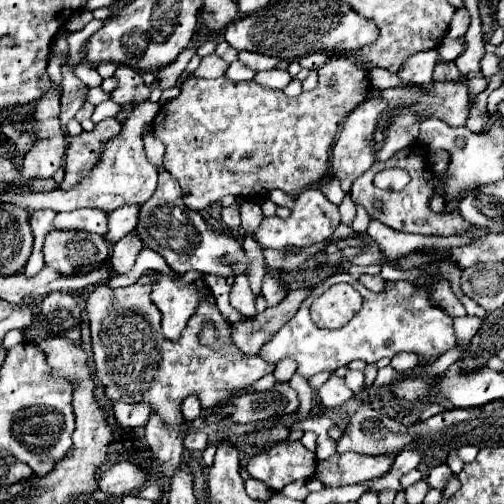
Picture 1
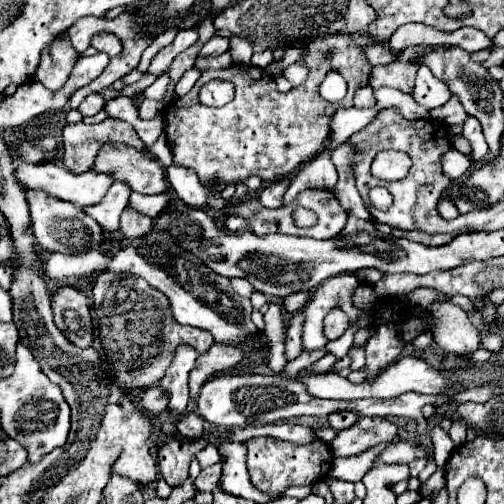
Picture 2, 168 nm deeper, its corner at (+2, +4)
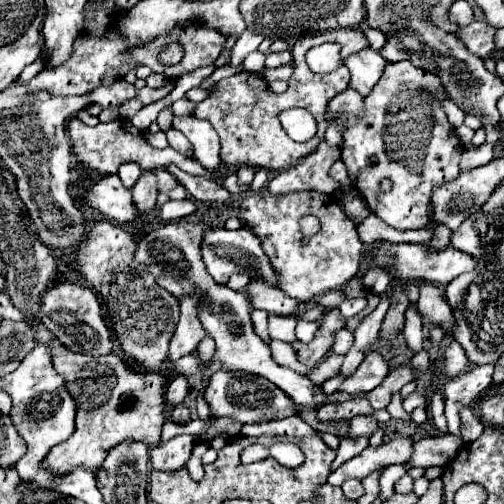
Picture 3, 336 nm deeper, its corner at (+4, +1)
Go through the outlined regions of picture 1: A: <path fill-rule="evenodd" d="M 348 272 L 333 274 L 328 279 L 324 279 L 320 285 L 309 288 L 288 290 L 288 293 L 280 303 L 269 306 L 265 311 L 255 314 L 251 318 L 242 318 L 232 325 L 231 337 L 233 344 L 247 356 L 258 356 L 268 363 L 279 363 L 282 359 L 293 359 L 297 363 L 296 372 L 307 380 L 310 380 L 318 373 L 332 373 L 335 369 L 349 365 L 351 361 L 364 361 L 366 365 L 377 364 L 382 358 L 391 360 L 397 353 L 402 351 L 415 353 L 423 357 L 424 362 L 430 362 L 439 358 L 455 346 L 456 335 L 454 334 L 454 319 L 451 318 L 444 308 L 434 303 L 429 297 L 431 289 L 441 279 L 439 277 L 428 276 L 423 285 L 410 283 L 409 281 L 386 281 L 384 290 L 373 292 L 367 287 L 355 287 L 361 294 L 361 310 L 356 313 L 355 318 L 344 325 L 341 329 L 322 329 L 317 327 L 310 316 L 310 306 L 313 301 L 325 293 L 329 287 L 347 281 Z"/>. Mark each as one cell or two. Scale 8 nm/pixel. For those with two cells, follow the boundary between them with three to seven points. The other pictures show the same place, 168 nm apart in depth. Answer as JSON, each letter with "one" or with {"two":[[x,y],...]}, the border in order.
{"A":{"two":[[312,288],[294,315],[258,349],[258,355]]}}

